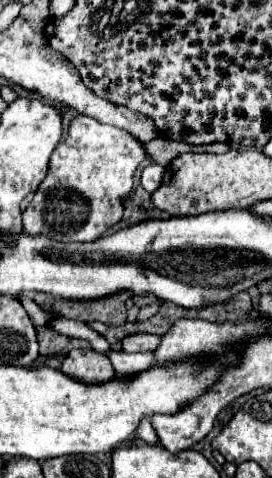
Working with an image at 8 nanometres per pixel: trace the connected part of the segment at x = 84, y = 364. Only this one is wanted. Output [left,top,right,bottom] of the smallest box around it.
[61,350,115,382]

